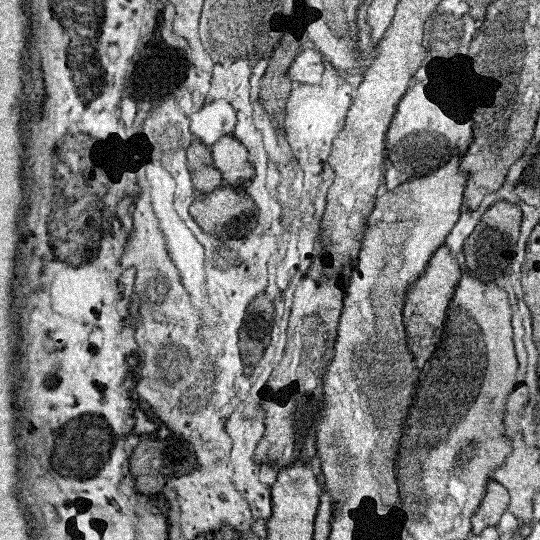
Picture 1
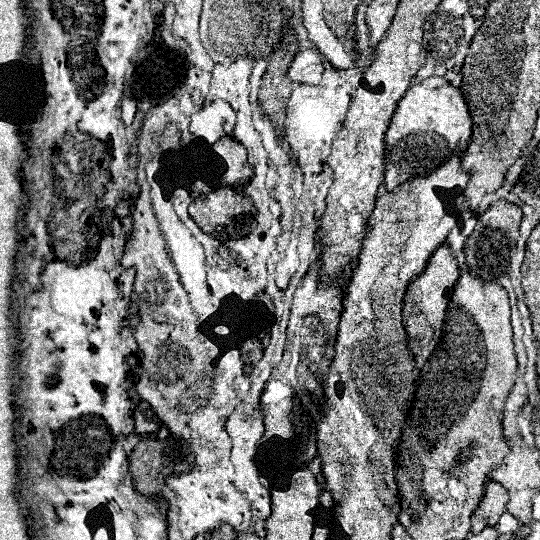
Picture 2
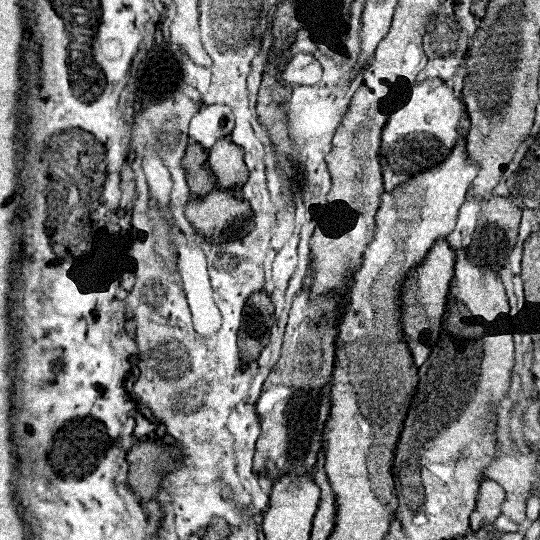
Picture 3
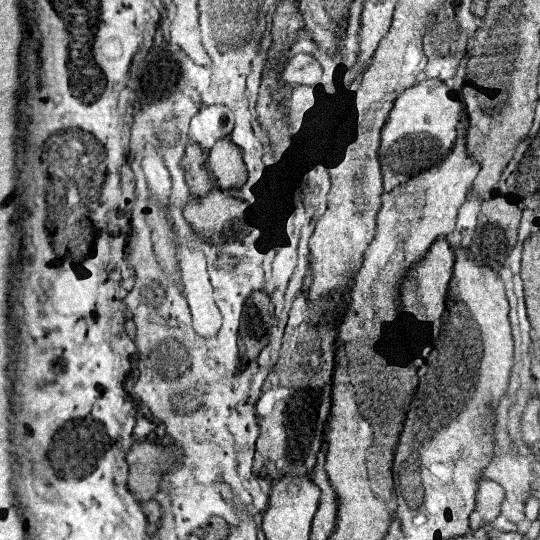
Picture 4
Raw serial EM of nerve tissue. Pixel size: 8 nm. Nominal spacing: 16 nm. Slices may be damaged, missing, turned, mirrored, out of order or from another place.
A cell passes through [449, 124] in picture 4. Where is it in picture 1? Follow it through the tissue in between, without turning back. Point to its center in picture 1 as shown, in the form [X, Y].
[432, 125]

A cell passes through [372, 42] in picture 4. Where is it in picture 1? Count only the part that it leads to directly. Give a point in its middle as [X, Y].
[382, 11]

